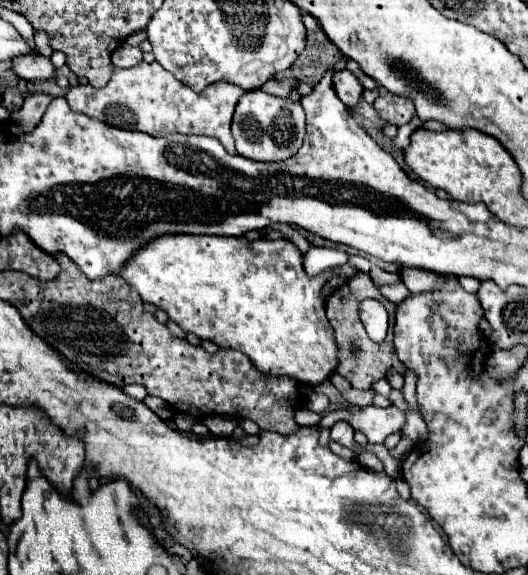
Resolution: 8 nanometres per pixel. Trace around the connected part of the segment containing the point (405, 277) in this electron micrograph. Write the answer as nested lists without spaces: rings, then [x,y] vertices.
[[[398,267],[398,273],[400,273],[400,279],[408,287],[410,293],[428,291],[434,283],[444,281],[440,275],[434,275],[430,271],[418,271],[418,267]]]

